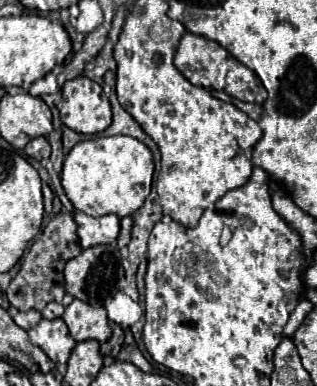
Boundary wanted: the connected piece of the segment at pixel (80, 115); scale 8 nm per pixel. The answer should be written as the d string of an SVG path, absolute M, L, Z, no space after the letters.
M86 75L64 83L58 109L62 123L78 133L100 133L112 121L110 103L102 87Z

